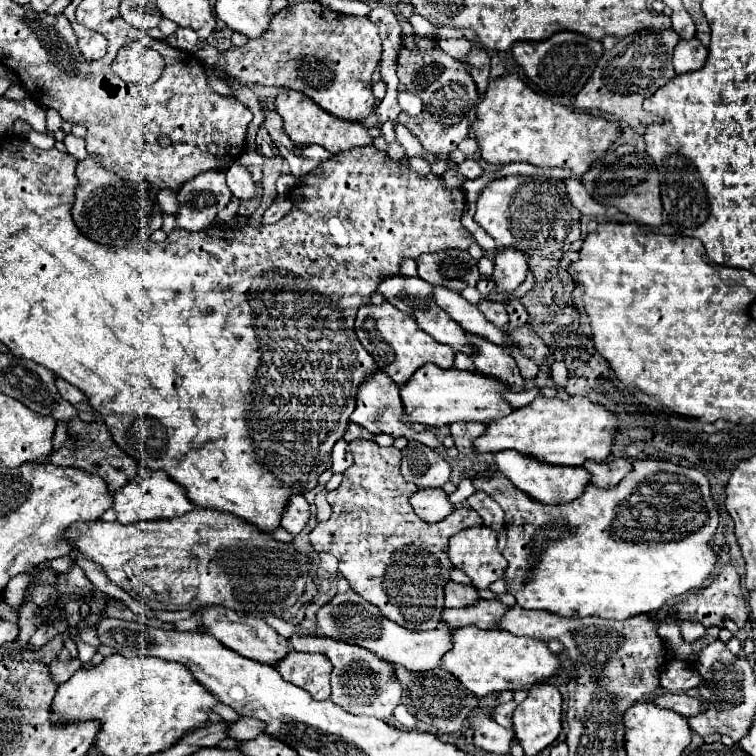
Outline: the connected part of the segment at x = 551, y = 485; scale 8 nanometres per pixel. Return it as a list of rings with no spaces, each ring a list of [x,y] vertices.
[[[515,451],[495,453],[495,463],[497,463],[497,469],[503,475],[507,475],[509,481],[517,489],[521,489],[531,499],[535,499],[539,503],[545,503],[545,505],[573,501],[575,497],[579,497],[585,491],[585,487],[589,485],[589,477],[591,477],[591,473],[587,473],[585,467],[555,467],[555,465],[543,465],[543,463],[535,461],[533,457],[519,455]]]

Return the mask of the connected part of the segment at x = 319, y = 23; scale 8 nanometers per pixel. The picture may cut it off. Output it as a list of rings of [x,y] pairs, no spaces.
[[[291,3],[281,9],[273,19],[269,31],[261,39],[251,39],[245,47],[231,47],[229,51],[215,51],[215,47],[205,45],[195,53],[199,61],[211,69],[225,71],[235,83],[241,85],[273,85],[287,87],[305,93],[311,97],[323,111],[351,123],[363,123],[375,109],[377,99],[371,93],[371,75],[381,61],[381,39],[379,29],[367,17],[347,17],[335,11],[329,11],[321,3]]]

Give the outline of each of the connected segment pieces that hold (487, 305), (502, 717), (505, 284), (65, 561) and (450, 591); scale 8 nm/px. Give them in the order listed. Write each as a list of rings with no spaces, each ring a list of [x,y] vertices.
[[[483,301],[483,303],[479,303],[477,307],[483,311],[483,315],[485,315],[493,325],[497,325],[497,327],[505,327],[505,325],[507,325],[509,315],[507,315],[507,311],[505,311],[505,307],[503,307],[501,303]]]
[[[509,701],[509,703],[503,703],[503,705],[497,705],[493,707],[491,711],[491,717],[501,725],[501,727],[511,727],[511,715],[513,715],[513,709],[517,707],[515,701]]]
[[[517,249],[497,251],[497,257],[493,263],[495,263],[495,269],[493,269],[491,277],[499,291],[511,293],[523,283],[525,271],[527,271],[527,261],[521,251],[517,251]]]
[[[66,555],[57,559],[54,559],[49,564],[48,568],[57,573],[64,573],[68,571],[73,563],[74,559],[70,555]]]
[[[447,581],[445,585],[445,607],[465,607],[479,601],[477,589],[473,585],[459,585]]]

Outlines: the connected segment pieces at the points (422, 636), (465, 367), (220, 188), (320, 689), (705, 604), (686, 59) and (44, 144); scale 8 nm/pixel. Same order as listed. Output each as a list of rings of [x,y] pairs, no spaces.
[[[353,589],[337,593],[331,603],[327,603],[319,609],[317,633],[365,647],[373,653],[379,653],[379,657],[387,659],[389,663],[393,663],[393,665],[399,663],[399,665],[407,667],[409,671],[437,669],[437,667],[441,667],[443,653],[451,651],[451,629],[449,627],[437,627],[433,631],[403,629],[401,625],[395,625],[393,621],[379,615],[379,609],[375,609],[371,603],[367,603],[363,597],[359,597]]]
[[[455,353],[455,363],[453,363],[455,369],[461,369],[461,371],[475,371],[475,365],[473,365],[473,359],[467,357],[465,353]]]
[[[205,171],[195,179],[187,181],[179,191],[179,213],[177,223],[187,231],[203,231],[207,229],[217,211],[227,207],[233,193],[225,183],[223,171]]]
[[[291,651],[277,665],[277,671],[285,681],[309,691],[315,701],[331,697],[331,685],[329,685],[331,663],[323,655]]]
[[[731,563],[723,565],[717,575],[703,587],[703,589],[697,589],[695,593],[691,593],[687,597],[687,601],[683,603],[677,603],[675,605],[675,617],[681,619],[681,621],[695,621],[695,623],[701,623],[705,627],[725,627],[723,621],[725,619],[731,619],[735,621],[737,627],[743,627],[747,623],[747,603],[745,603],[745,595],[743,595],[743,589],[741,589],[741,577],[737,575],[735,567]]]
[[[681,39],[673,51],[673,67],[675,73],[687,73],[687,71],[697,71],[705,65],[707,59],[707,49],[701,45],[699,39]]]
[[[31,131],[27,135],[27,141],[39,149],[53,149],[55,147],[55,141],[53,141],[53,135],[51,133],[37,133],[37,131]]]

